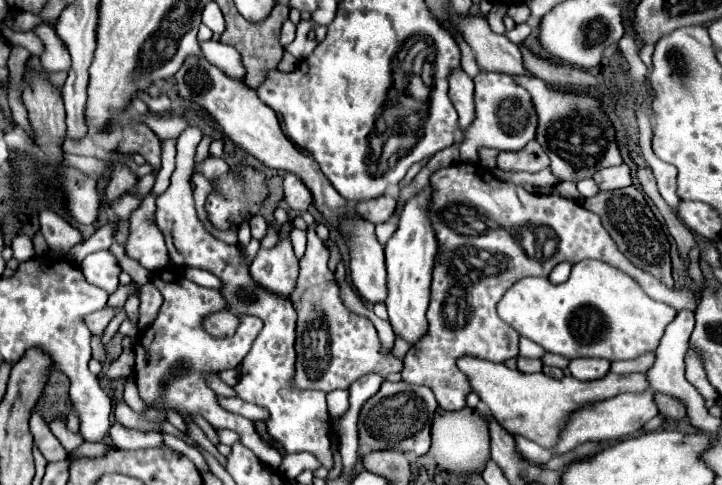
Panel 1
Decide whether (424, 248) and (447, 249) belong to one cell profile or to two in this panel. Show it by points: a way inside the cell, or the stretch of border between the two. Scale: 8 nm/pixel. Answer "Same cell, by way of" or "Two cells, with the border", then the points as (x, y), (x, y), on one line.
Two cells, with the border (428, 328), (427, 309), (431, 294), (432, 270), (438, 249), (438, 241), (427, 211), (431, 193), (433, 193), (433, 188), (430, 185)

